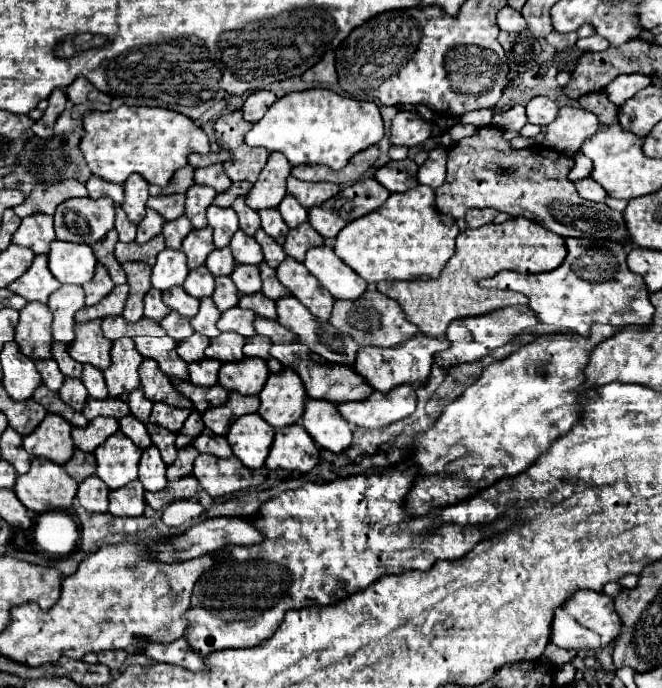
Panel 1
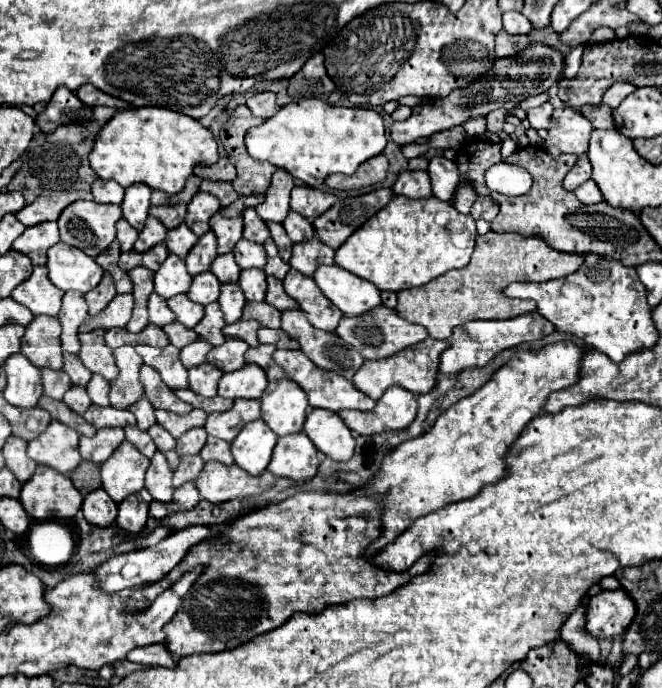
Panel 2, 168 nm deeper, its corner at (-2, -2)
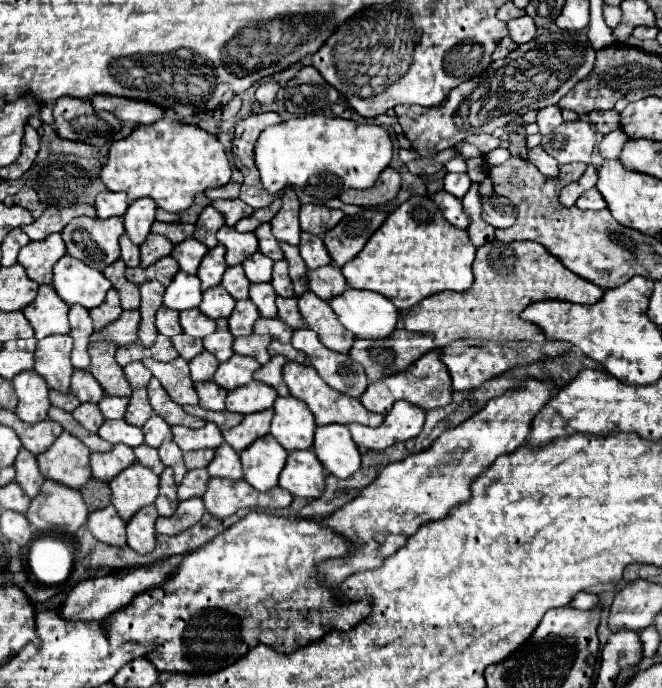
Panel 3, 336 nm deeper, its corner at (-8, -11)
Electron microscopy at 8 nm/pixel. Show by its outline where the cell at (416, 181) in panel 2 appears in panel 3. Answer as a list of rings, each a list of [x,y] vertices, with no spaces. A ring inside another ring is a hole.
[[[441,190],[441,192],[435,192],[435,194],[429,194],[429,198],[439,206],[439,210],[443,212],[443,218],[451,224],[457,224],[459,228],[467,228],[469,226],[469,218],[463,214],[463,208],[461,208],[461,200],[451,196],[449,192]]]

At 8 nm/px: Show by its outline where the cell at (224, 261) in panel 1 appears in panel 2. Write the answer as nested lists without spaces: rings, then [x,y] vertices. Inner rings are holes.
[[[231,253],[219,255],[213,263],[211,263],[211,273],[221,281],[221,283],[237,283],[239,281],[239,265],[235,263],[235,257]]]

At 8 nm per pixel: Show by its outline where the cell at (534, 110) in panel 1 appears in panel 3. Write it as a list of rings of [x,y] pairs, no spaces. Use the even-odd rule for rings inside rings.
[[[547,106],[547,108],[537,112],[537,124],[539,124],[539,132],[541,134],[551,132],[561,122],[563,122],[563,118],[561,118],[561,112],[559,112],[557,106]]]

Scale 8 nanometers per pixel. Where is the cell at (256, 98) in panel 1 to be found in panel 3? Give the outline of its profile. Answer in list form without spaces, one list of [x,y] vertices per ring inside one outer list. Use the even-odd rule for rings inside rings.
[[[275,82],[263,84],[263,86],[259,86],[259,88],[257,88],[255,98],[257,98],[257,102],[259,102],[259,104],[269,106],[269,104],[273,104],[273,100],[275,100],[275,96],[277,96],[277,90],[279,90],[279,86],[277,86]]]

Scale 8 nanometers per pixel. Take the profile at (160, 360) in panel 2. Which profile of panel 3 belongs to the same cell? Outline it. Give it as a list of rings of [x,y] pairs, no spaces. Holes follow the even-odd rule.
[[[175,358],[171,362],[159,360],[143,360],[143,364],[153,372],[153,376],[167,390],[171,400],[177,404],[197,404],[197,392],[189,378],[189,368],[183,358]]]

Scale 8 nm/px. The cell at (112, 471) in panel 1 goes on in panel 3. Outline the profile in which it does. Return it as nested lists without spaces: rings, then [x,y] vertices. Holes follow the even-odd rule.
[[[135,462],[131,468],[125,468],[109,482],[111,486],[111,502],[117,508],[123,520],[129,520],[139,508],[149,506],[157,498],[159,476],[151,472],[151,468]]]

